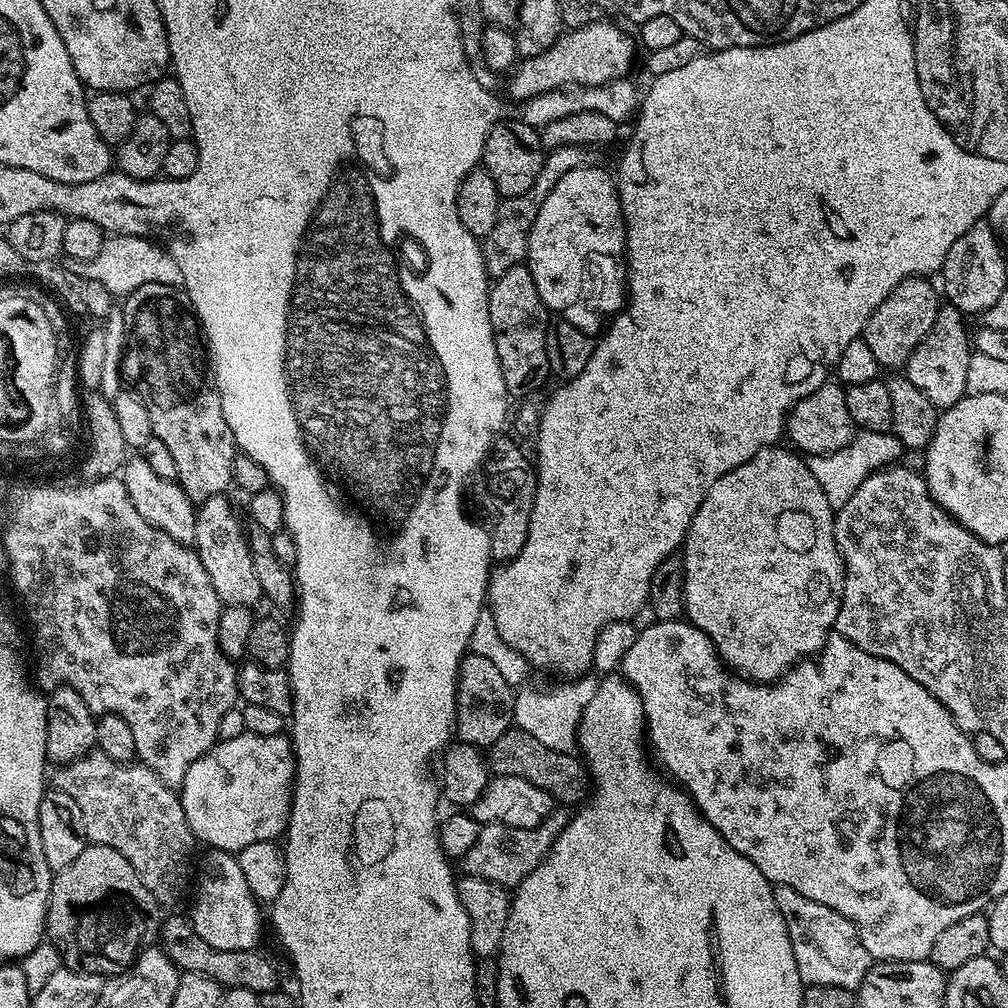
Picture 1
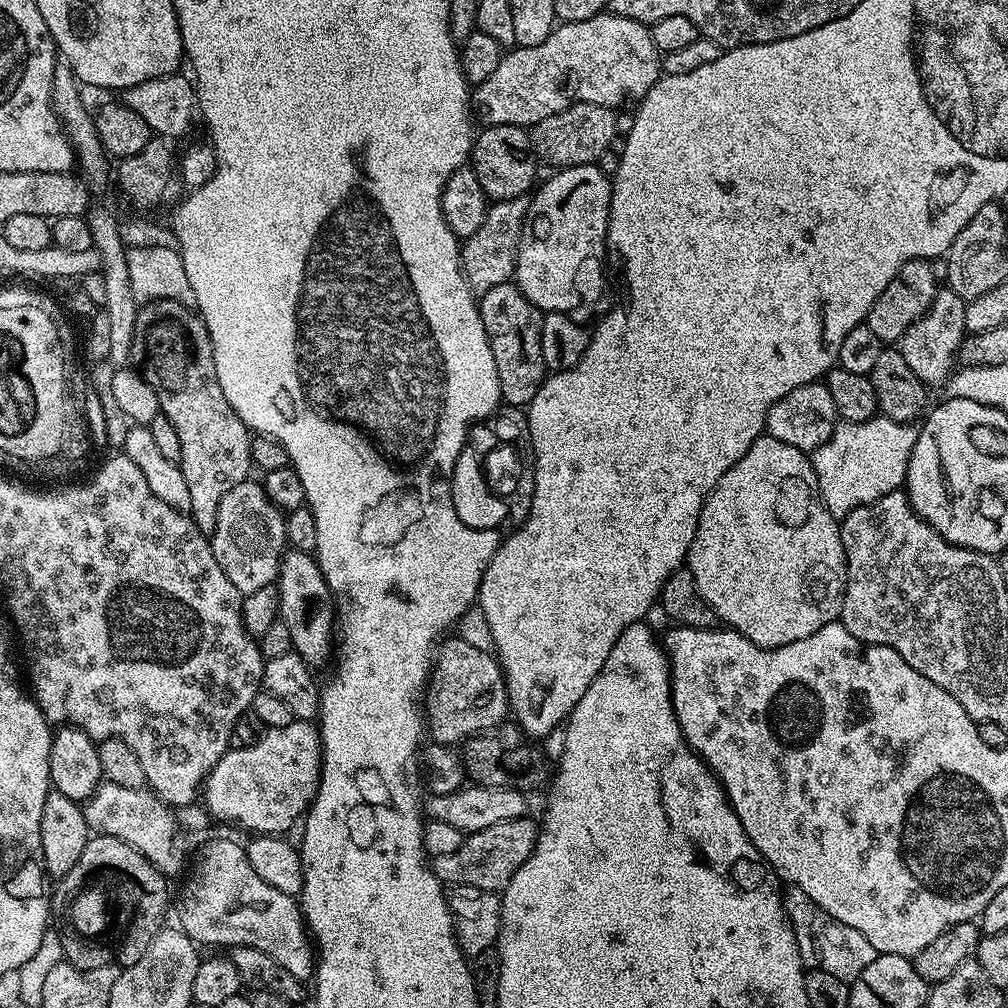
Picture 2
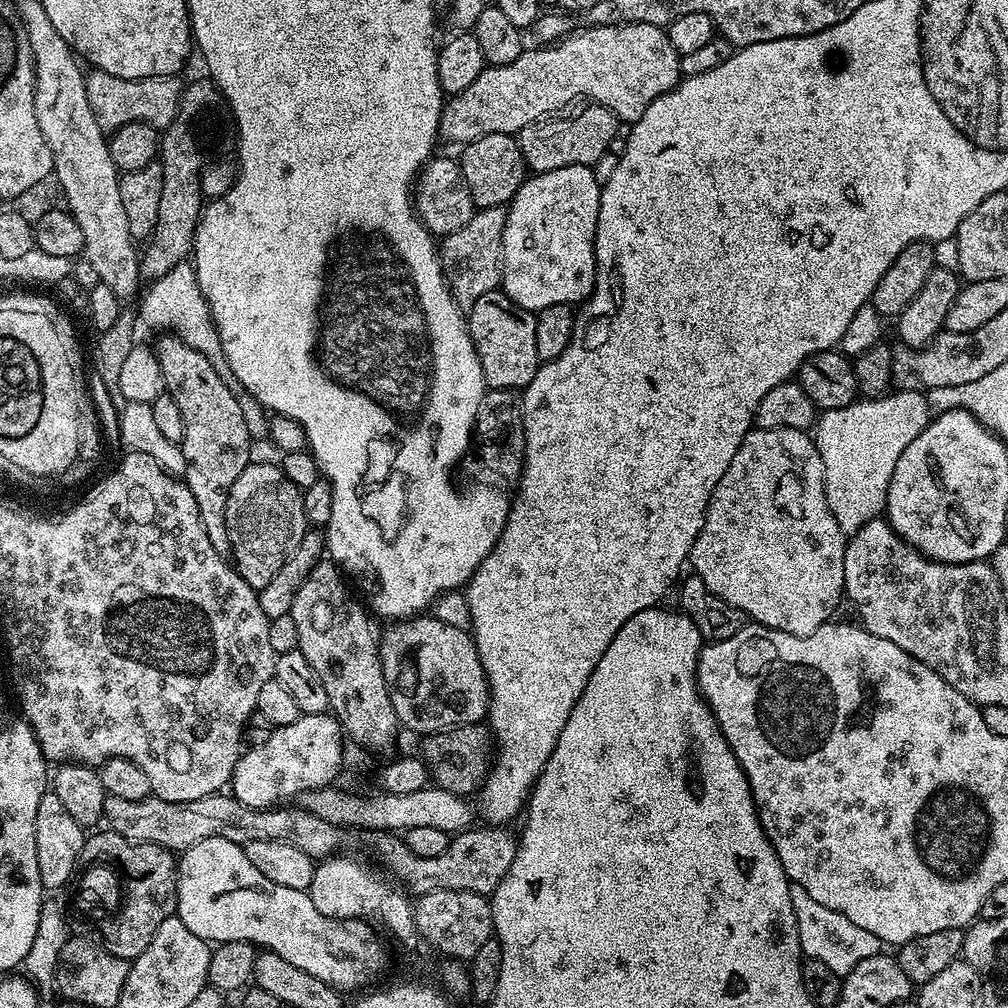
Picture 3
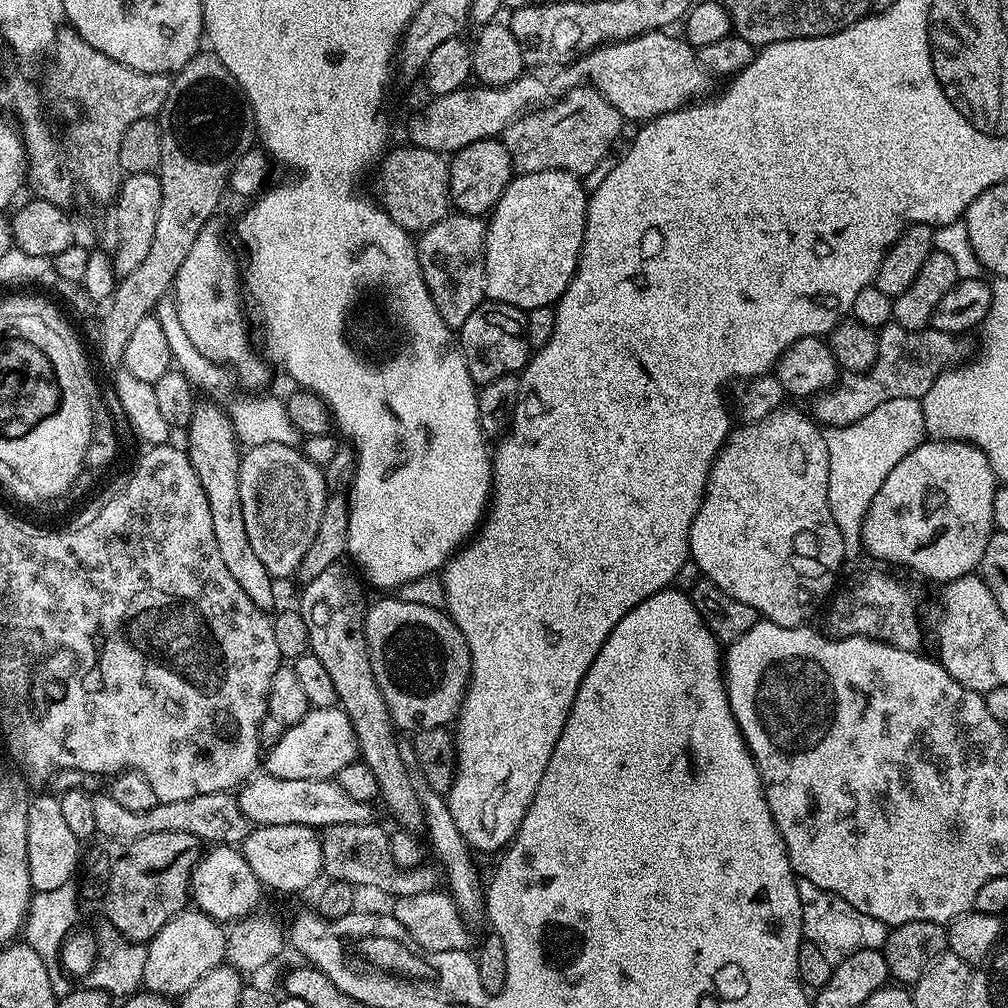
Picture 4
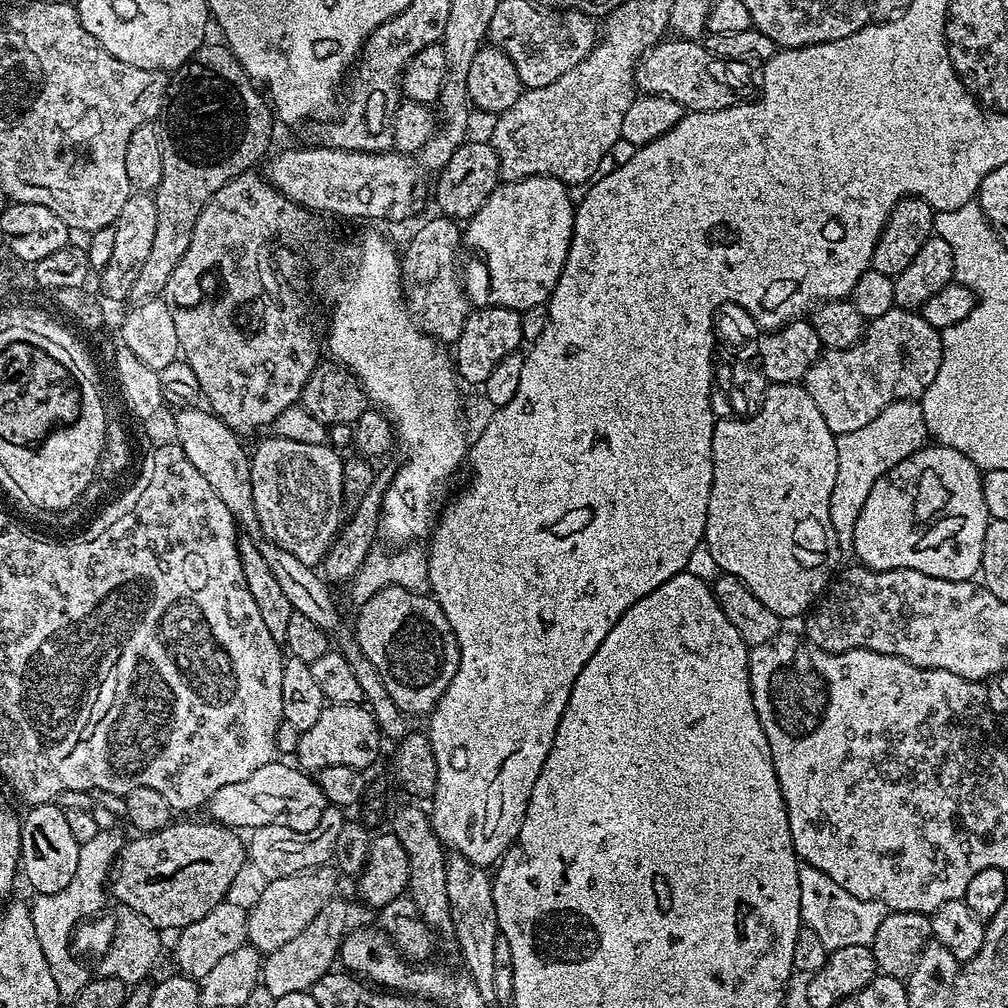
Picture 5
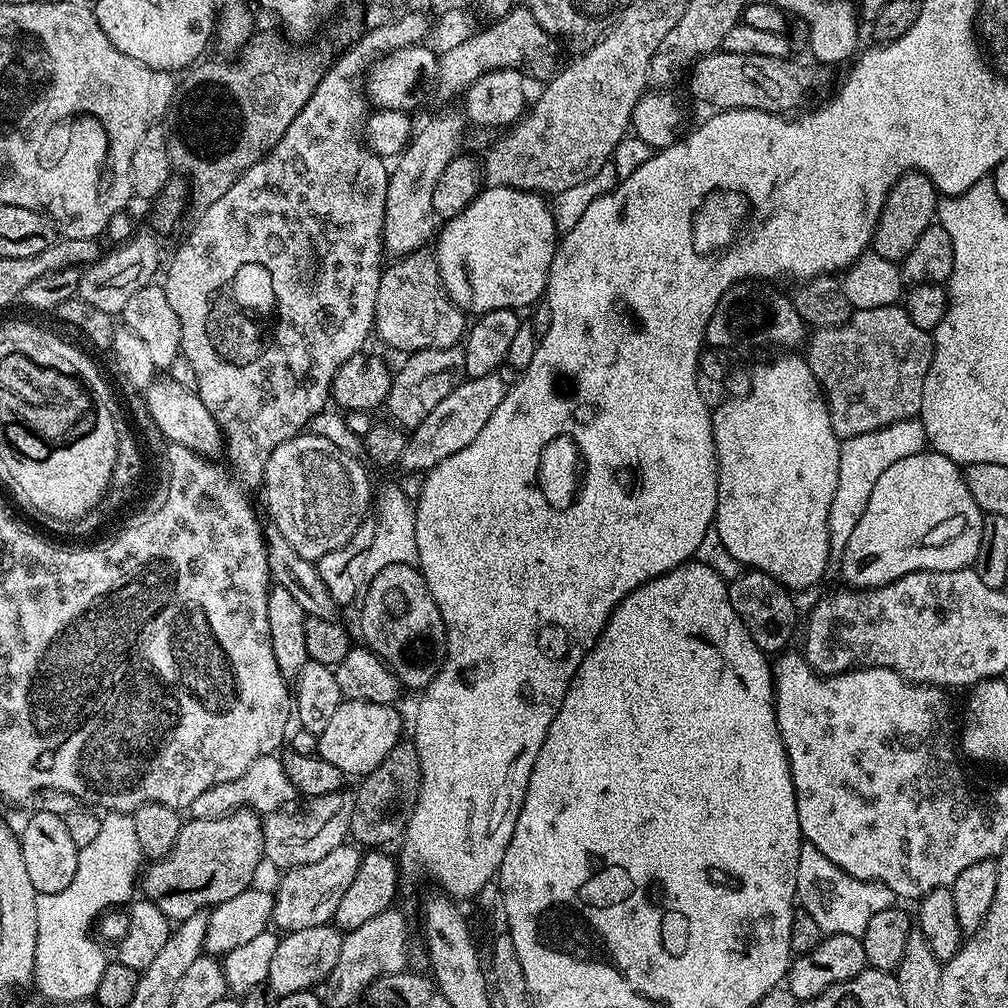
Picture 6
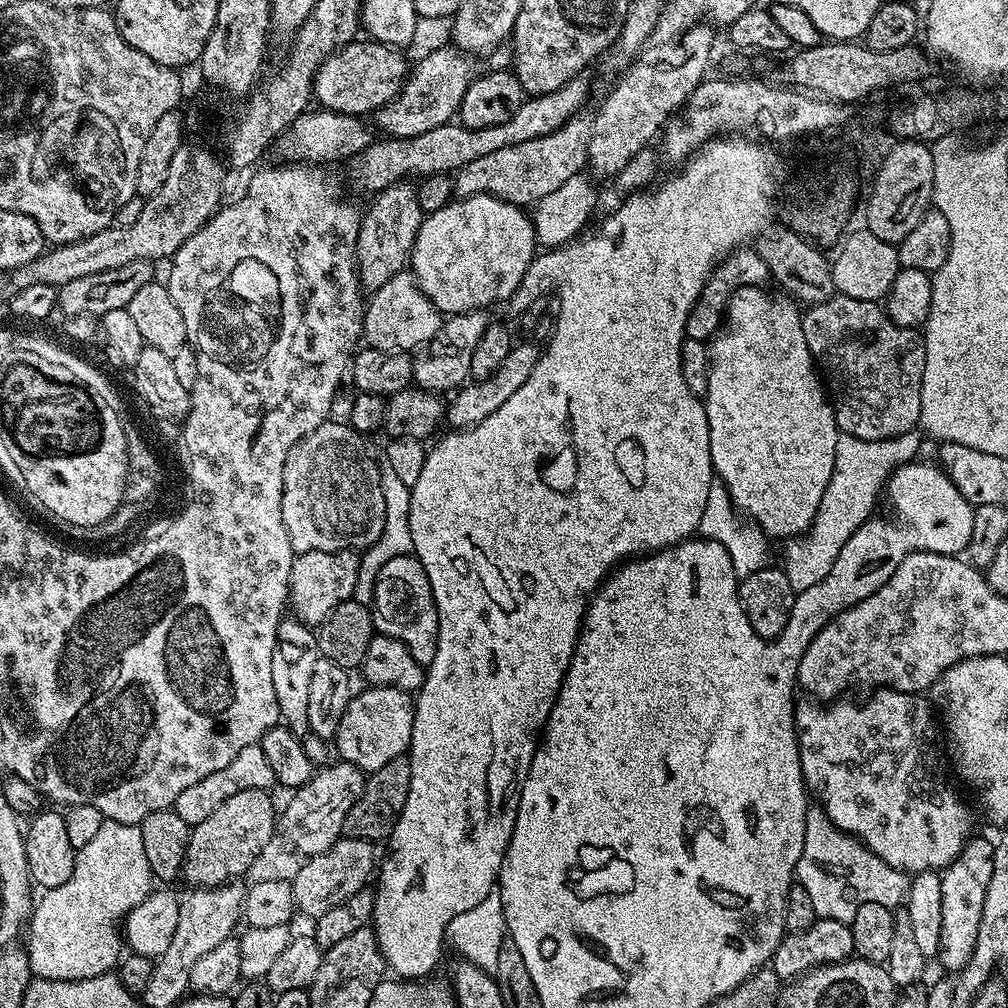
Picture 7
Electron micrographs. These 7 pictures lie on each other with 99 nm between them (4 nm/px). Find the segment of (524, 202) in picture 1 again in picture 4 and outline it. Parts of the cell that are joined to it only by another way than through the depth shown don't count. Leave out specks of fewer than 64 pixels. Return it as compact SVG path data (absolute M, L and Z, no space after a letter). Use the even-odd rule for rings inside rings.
M449 214L442 222L434 222L425 232L419 233L416 240L418 266L422 270L422 278L430 290L430 298L434 298L434 306L438 306L438 314L446 322L446 326L459 330L462 322L470 318L477 306L483 304L484 295L484 229L485 221L479 216Z

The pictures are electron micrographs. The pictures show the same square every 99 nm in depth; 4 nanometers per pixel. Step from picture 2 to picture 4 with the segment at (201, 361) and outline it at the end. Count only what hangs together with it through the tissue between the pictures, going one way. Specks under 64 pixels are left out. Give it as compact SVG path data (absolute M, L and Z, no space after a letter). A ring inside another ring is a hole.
M197 403L186 429L188 444L186 451L194 470L198 474L198 482L202 482L202 490L206 490L206 500L210 502L210 518L214 518L214 538L218 541L218 554L222 554L222 562L230 574L234 574L234 582L246 590L246 598L254 602L254 606L265 610L277 607L274 577L262 566L258 554L250 547L250 538L246 538L246 522L242 519L242 498L240 497L240 457L242 445L236 439L234 426L219 403Z

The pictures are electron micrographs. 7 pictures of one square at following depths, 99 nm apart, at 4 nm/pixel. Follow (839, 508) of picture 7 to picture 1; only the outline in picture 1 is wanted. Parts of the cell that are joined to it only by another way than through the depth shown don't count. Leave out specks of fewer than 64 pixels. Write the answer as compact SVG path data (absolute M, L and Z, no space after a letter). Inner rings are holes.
M857 431L852 440L846 446L842 446L833 452L820 452L807 457L810 474L814 474L814 479L818 481L818 486L822 486L822 494L826 494L826 502L835 510L846 506L850 502L850 497L854 495L854 490L870 478L880 468L887 468L895 465L900 455L905 455L906 449L900 445L900 440L891 432L865 432Z

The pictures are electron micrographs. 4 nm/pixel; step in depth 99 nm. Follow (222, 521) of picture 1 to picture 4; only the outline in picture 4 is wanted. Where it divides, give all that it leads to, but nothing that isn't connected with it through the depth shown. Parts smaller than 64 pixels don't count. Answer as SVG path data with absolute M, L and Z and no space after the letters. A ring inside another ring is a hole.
M268 444L262 446L249 447L247 451L240 457L240 497L242 498L242 519L246 522L246 538L250 538L250 547L254 550L254 554L258 554L259 561L262 566L274 578L280 576L295 577L298 566L302 562L303 555L306 550L310 548L310 542L314 542L314 534L318 534L318 522L322 522L322 510L326 506L330 493L327 484L324 481L324 470L319 464L315 464L310 458L301 452L299 447L292 447L290 445Z

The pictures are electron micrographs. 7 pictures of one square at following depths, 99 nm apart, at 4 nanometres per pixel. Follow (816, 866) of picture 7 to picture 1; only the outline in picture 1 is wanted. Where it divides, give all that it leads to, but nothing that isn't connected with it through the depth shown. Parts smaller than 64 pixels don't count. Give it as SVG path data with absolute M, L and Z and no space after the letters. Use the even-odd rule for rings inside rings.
M777 884L772 893L774 902L778 902L782 922L786 922L790 946L794 946L794 962L805 985L825 984L853 990L859 988L862 978L868 973L870 957L866 946L862 946L856 927L842 918L838 910L810 902L810 898L798 894L798 890L793 890L790 886Z

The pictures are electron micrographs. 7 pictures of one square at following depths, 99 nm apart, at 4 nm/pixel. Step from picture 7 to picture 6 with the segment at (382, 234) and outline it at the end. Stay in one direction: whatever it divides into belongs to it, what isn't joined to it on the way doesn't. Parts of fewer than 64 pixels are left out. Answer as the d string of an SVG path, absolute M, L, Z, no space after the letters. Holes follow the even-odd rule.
M444 108L436 112L424 125L413 131L409 140L395 157L388 173L386 206L384 207L384 250L385 253L399 258L419 252L424 244L433 239L438 232L438 217L434 214L434 185L438 174L450 166L454 157L461 155L460 139L464 136L466 117L463 111Z

